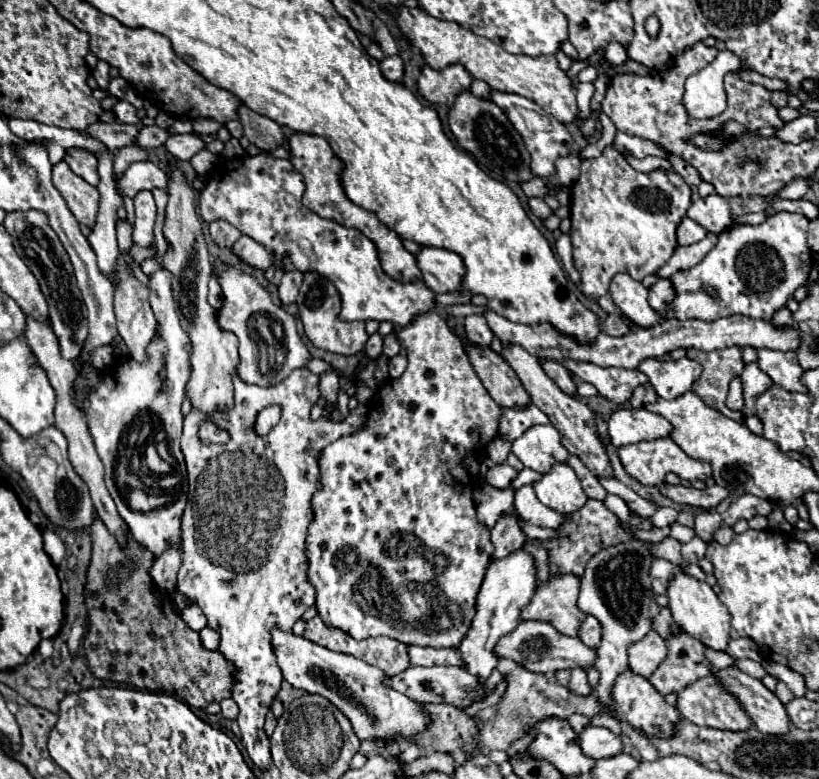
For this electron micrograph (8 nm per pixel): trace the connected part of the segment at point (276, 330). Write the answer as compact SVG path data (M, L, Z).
M214 261L214 275L222 287L222 307L218 309L218 325L222 331L230 331L238 337L240 363L238 377L244 383L270 387L286 379L294 369L304 367L310 353L296 331L296 319L282 307L272 303L270 293L248 273L232 267L224 261Z

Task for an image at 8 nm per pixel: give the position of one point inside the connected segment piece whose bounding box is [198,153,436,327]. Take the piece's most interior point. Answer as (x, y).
(262, 196)

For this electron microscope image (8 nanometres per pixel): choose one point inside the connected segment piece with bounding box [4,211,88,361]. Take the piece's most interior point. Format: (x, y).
(37, 245)

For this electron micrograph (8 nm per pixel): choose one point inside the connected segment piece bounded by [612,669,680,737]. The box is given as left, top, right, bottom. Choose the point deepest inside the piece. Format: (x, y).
(642, 706)

